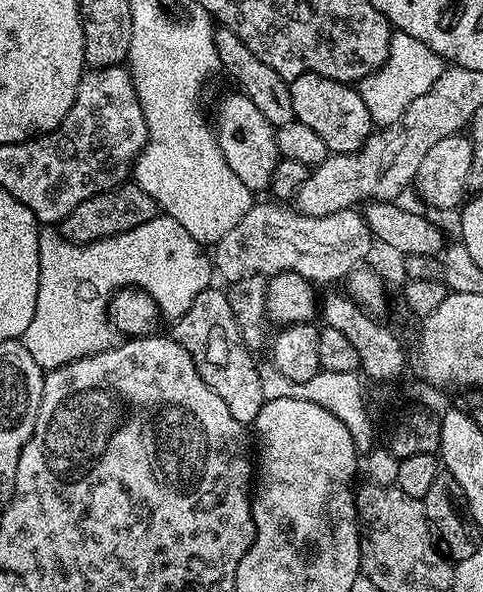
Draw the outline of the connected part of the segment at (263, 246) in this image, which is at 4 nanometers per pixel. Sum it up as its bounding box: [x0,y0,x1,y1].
[215,201,375,285]

